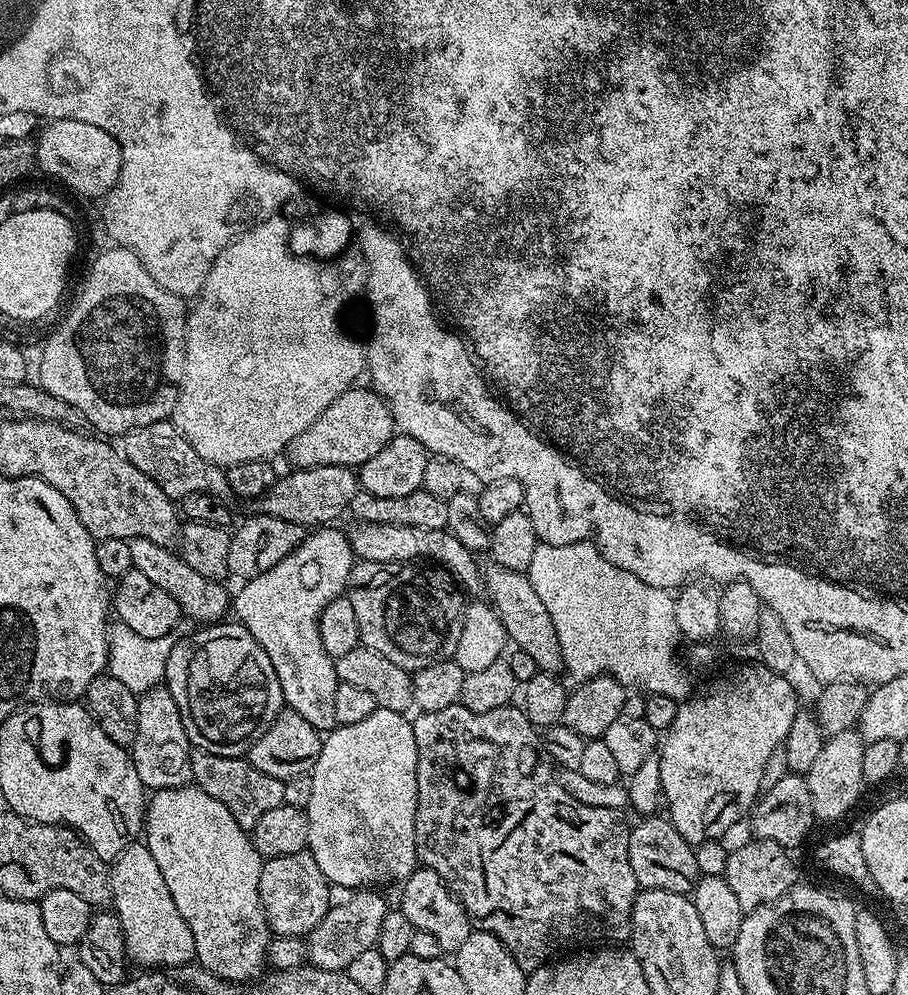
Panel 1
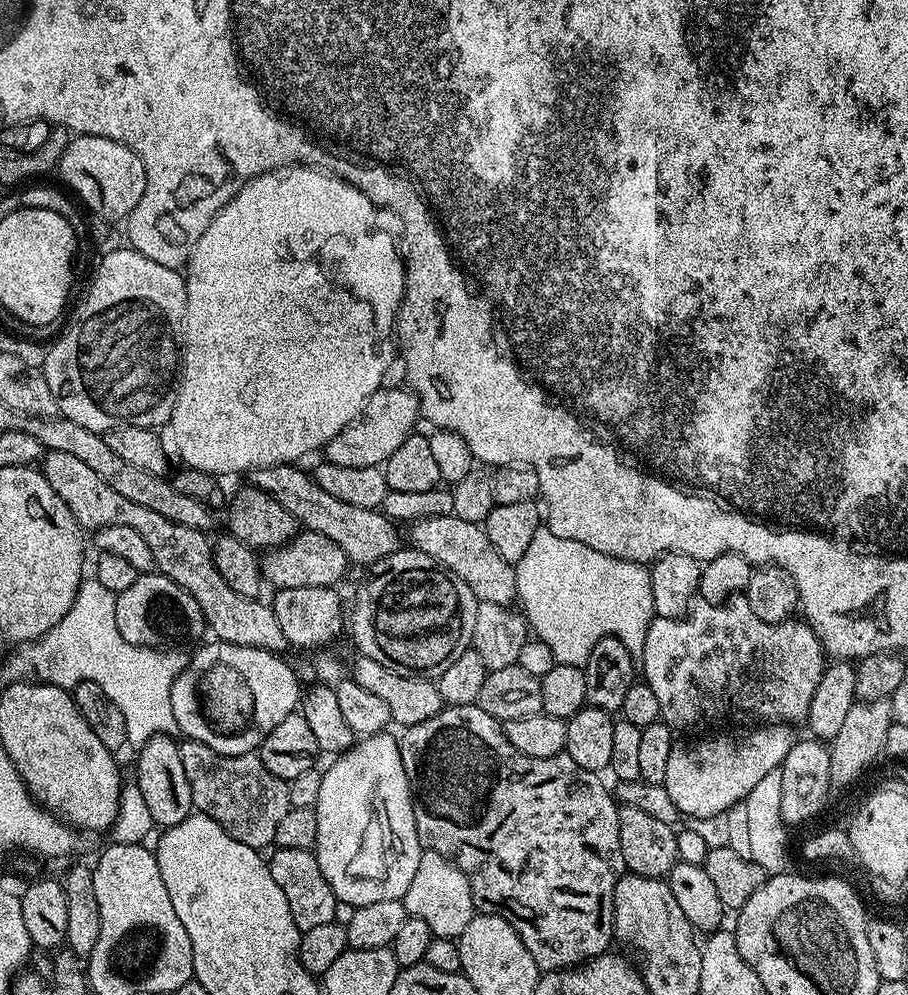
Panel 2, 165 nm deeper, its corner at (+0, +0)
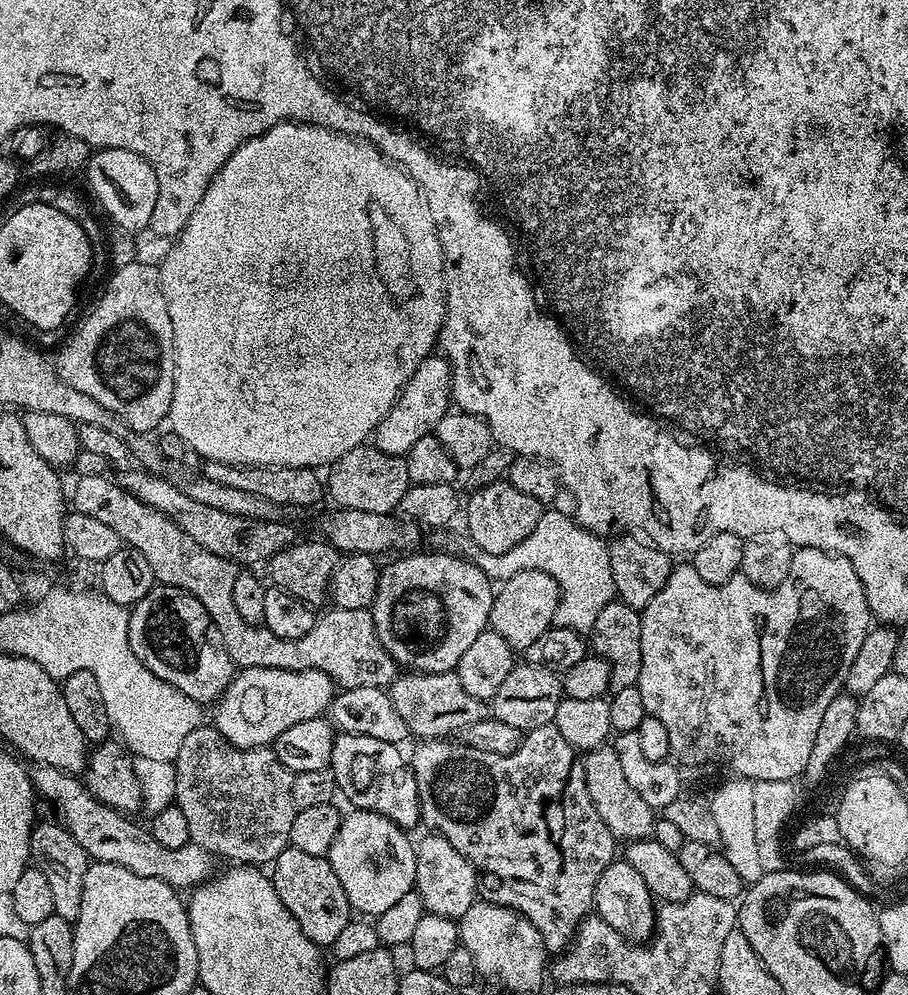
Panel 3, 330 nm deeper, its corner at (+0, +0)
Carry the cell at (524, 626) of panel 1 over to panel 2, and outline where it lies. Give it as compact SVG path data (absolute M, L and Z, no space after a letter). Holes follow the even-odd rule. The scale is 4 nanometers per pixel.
M439 516L417 520L411 525L411 543L422 554L430 554L444 568L449 568L481 602L511 605L517 599L516 570L498 550L494 550L490 538L486 538L483 527L474 522L462 522L457 516Z

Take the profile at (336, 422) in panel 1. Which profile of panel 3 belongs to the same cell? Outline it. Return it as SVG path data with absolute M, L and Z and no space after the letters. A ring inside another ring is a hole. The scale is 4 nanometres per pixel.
M433 354L430 363L423 365L408 379L400 391L400 397L377 426L374 433L375 448L386 454L407 456L410 446L414 446L418 438L426 438L435 433L438 422L442 422L452 403L452 365L443 355Z

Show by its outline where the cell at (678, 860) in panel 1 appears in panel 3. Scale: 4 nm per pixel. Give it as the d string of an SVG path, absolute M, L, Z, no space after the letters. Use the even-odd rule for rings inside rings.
M615 747L596 748L593 752L583 753L582 763L586 790L590 790L590 802L594 802L594 810L602 814L602 822L611 830L613 836L620 842L646 840L651 837L658 819L657 813L630 786L624 775Z

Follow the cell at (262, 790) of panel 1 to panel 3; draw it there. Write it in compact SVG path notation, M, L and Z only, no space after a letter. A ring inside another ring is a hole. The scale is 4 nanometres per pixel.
M201 726L190 730L190 734L186 734L183 740L182 748L178 752L174 761L176 768L176 794L175 807L182 810L182 814L186 817L186 826L190 826L190 841L193 844L202 846L202 850L212 853L213 857L220 858L225 856L228 862L235 862L237 865L251 864L253 866L268 866L273 860L278 858L278 854L282 854L284 848L289 847L288 839L290 838L290 825L294 823L294 818L298 809L294 806L294 773L286 766L282 766L282 762L278 762L275 751L271 747L262 748L239 748L234 746L224 735L222 735L215 726Z

